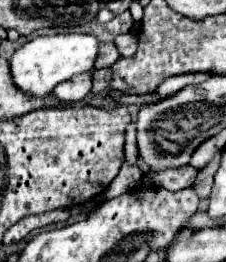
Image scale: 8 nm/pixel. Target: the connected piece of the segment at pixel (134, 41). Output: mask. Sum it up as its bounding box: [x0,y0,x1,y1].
[114,32,138,58]

